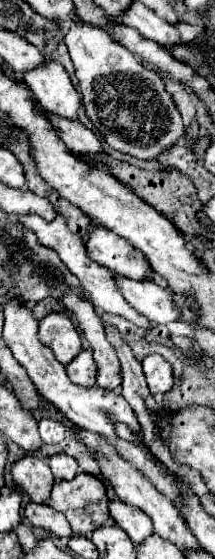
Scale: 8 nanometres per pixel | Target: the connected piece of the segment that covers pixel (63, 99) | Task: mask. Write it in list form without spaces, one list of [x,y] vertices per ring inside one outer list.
[[[47,58],[45,66],[37,66],[23,74],[23,82],[31,88],[33,98],[47,110],[69,120],[77,120],[81,106],[79,94],[75,92],[69,74],[57,62]]]

